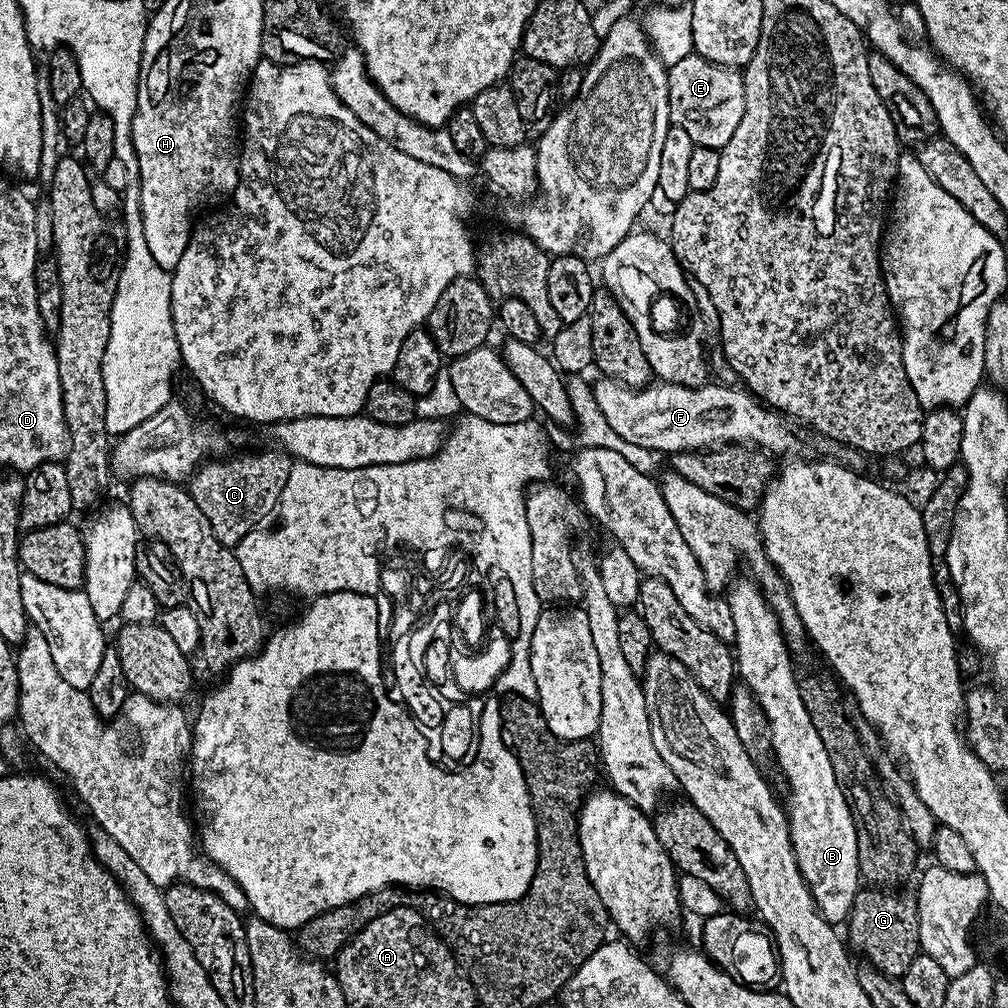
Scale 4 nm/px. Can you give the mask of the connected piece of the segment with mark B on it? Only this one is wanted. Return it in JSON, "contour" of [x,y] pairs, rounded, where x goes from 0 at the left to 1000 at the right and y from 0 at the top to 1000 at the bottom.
{"contour":[[[727,574],[720,584],[724,610],[728,612],[730,622],[728,636],[730,665],[736,679],[747,688],[763,714],[763,724],[766,730],[765,749],[768,754],[770,752],[770,758],[774,761],[779,776],[782,777],[782,798],[780,794],[782,822],[796,871],[802,876],[802,882],[807,887],[811,903],[824,918],[833,919],[843,909],[849,886],[855,880],[849,816],[841,794],[827,768],[827,760],[823,760],[823,748],[819,748],[819,740],[815,740],[815,732],[812,732],[812,724],[808,724],[808,716],[804,716],[804,708],[800,708],[800,700],[796,700],[794,675],[789,665],[786,664],[786,655],[782,652],[784,640],[778,634],[778,627],[774,624],[770,606],[760,597],[758,587],[749,574],[741,574]]]}

